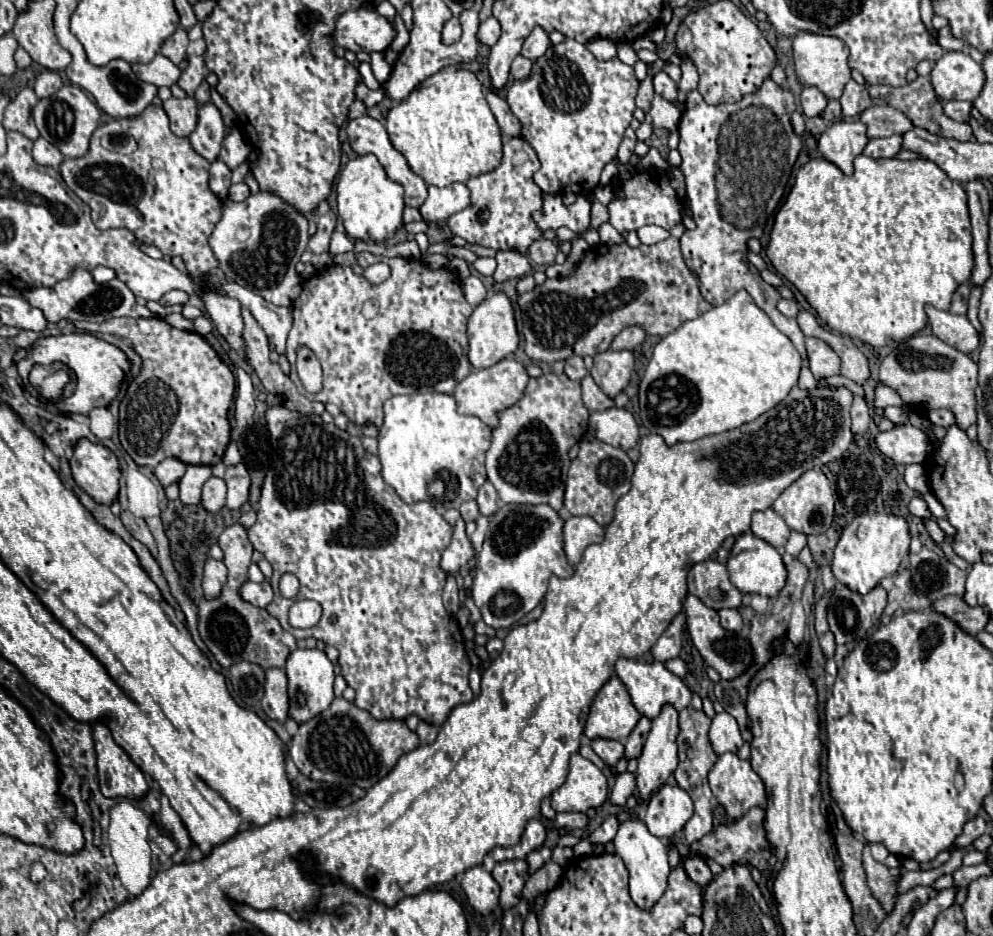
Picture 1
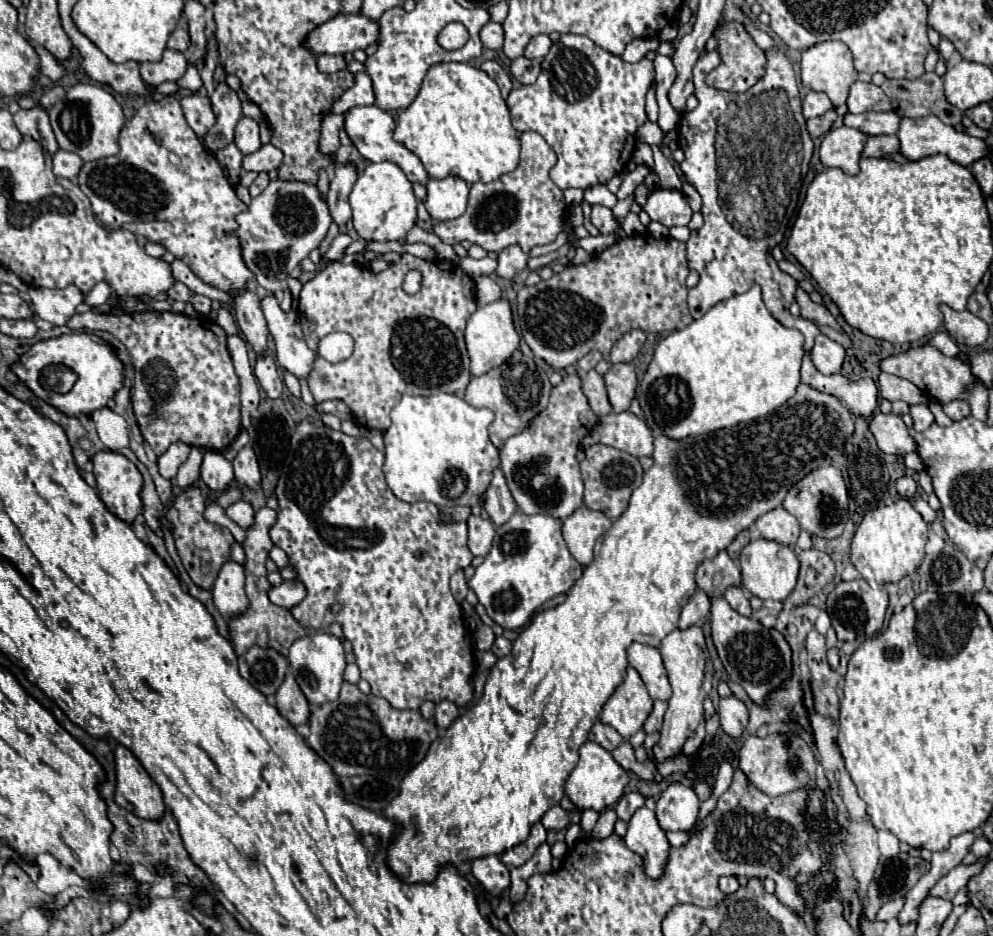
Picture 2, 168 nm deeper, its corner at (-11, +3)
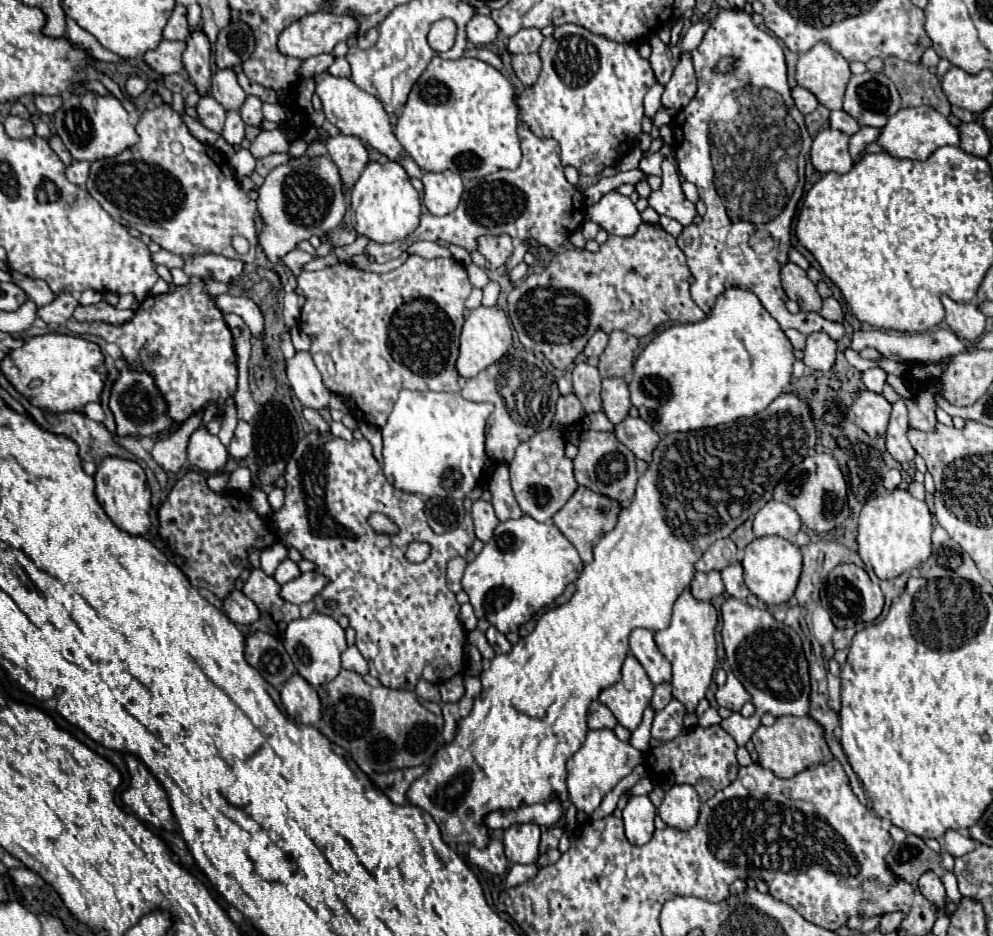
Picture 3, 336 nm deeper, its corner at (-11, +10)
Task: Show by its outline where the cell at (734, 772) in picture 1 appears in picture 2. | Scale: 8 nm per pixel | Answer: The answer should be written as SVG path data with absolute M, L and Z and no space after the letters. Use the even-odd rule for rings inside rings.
M784 725L778 733L774 735L768 735L766 739L760 739L756 735L748 735L744 745L740 747L736 759L738 759L738 769L744 771L748 783L756 789L760 789L762 793L770 795L770 797L776 797L776 795L784 795L784 793L790 793L790 791L796 791L796 789L802 789L810 783L814 783L814 755L810 753L806 741L800 737L800 735L790 735L790 747L784 745L786 737L790 735L790 727ZM790 757L798 757L800 759L800 765L798 765L798 771L792 771L788 767L788 759Z

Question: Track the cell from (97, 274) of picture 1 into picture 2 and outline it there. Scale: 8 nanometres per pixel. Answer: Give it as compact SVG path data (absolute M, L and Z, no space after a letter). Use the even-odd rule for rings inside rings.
M100 281L88 295L86 295L86 303L90 305L90 307L96 307L96 305L102 305L106 299L108 299L108 295L112 293L112 289L108 287L108 283L104 283L104 281Z

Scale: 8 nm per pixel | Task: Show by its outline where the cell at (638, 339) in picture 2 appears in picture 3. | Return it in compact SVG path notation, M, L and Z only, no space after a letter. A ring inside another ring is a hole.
M614 330L610 334L610 342L606 350L600 354L598 362L598 372L602 378L628 378L632 374L632 364L634 364L634 352L638 348L638 338Z

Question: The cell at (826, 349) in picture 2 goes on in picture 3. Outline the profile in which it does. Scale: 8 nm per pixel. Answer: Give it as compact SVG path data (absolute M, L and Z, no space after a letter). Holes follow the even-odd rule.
M814 332L808 336L808 356L804 348L804 364L812 370L826 372L834 366L836 360L836 342L824 334L824 332Z

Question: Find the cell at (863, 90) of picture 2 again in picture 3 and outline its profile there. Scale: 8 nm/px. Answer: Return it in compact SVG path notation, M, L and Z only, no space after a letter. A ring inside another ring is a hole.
M866 70L850 78L844 94L844 112L856 118L860 126L882 128L898 110L898 90L884 74Z

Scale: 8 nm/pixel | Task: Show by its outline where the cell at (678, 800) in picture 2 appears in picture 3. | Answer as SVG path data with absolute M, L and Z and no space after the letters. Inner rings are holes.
M674 784L666 792L658 808L660 818L670 828L678 828L678 830L692 828L698 820L698 812L700 812L700 798L690 784Z

